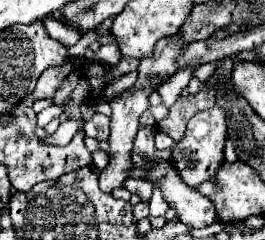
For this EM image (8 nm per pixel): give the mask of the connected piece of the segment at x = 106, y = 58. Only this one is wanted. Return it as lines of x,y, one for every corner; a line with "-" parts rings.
102,45
96,53
94,53
94,61
100,61
104,65
116,67
120,61
120,51
116,45

